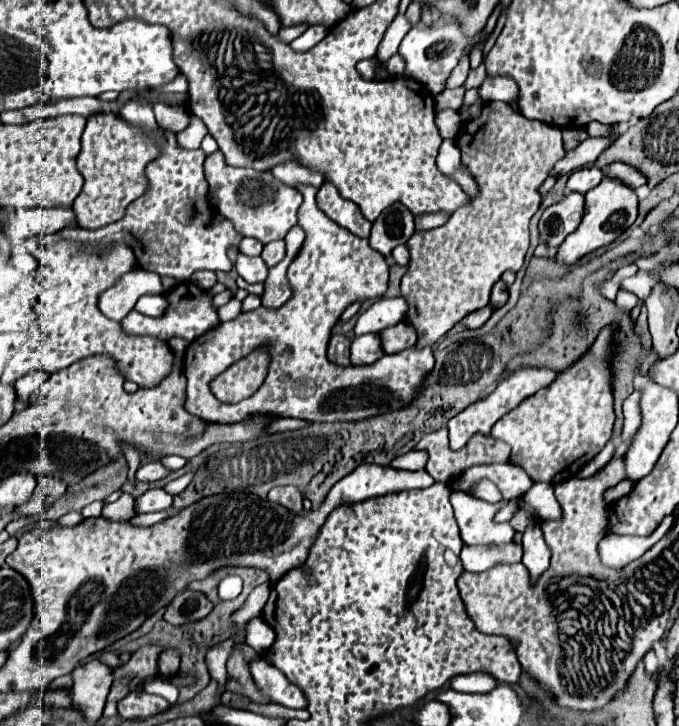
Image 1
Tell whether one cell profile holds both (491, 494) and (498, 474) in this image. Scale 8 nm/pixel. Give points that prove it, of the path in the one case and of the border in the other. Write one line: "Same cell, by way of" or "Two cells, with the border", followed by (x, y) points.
Two cells, with the border (469, 492), (472, 486), (474, 486), (474, 482), (479, 482), (480, 478), (483, 478), (484, 480), (491, 480), (499, 488), (503, 499)

